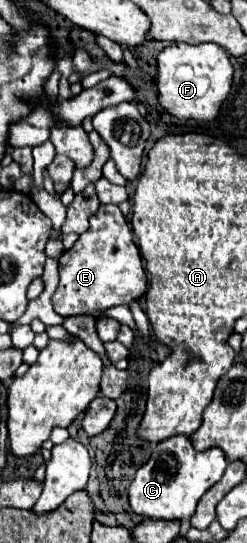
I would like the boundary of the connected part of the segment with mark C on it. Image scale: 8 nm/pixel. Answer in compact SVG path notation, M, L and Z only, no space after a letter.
M184 435L170 437L152 447L152 455L146 465L136 471L132 485L128 489L130 507L134 513L144 515L148 519L164 519L164 521L184 521L190 519L196 511L200 497L220 481L228 461L220 449L196 451L192 441Z

